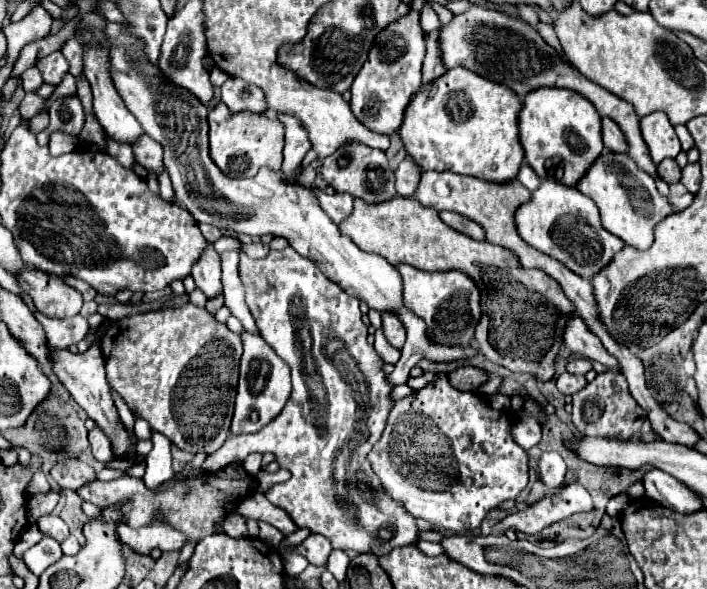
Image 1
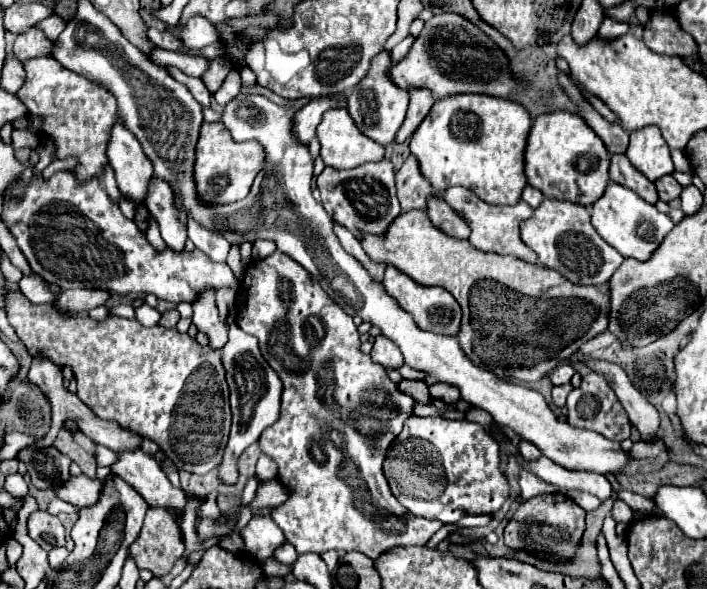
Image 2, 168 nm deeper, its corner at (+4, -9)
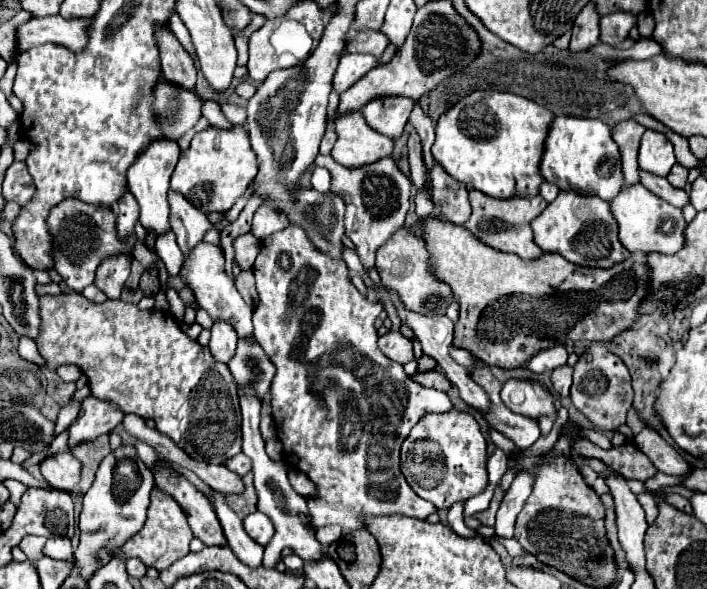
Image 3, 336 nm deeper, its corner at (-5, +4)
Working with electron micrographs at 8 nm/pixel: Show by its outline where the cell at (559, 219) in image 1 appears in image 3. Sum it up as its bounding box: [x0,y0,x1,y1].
[531,191,631,267]

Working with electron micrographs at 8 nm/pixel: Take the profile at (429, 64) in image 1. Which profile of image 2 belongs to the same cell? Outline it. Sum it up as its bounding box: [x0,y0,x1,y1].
[396,88,434,142]

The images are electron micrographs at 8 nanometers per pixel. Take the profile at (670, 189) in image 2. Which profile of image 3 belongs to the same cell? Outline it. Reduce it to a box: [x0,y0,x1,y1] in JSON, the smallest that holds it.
[667,163,689,189]

